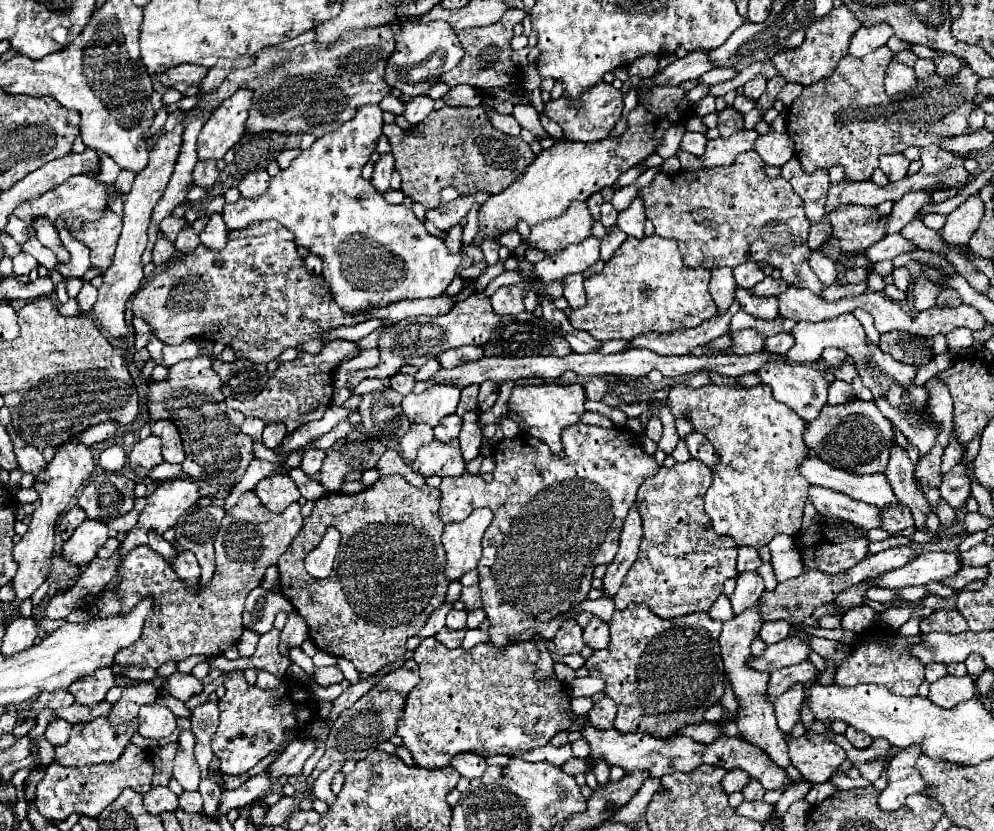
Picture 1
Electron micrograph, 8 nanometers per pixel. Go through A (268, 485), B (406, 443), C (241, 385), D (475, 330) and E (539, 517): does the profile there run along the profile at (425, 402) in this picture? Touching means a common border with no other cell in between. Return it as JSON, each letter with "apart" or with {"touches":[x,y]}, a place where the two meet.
{"A":"apart","B":{"touches":[423,423]},"C":"apart","D":"apart","E":"apart"}

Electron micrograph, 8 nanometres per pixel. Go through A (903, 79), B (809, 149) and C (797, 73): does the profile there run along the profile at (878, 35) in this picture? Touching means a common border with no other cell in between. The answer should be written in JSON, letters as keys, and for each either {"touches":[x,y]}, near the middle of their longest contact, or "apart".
{"A":"apart","B":{"touches":[865,54]},"C":{"touches":[850,37]}}

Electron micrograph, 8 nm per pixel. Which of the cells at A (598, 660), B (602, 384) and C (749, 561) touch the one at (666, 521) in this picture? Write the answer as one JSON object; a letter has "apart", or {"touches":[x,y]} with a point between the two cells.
{"A":{"touches":[656,614]},"B":"apart","C":{"touches":[736,560]}}

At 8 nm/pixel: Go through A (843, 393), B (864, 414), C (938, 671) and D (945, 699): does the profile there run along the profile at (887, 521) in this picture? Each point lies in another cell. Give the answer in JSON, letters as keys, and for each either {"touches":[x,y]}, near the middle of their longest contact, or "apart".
{"A":"apart","B":"apart","C":"apart","D":"apart"}

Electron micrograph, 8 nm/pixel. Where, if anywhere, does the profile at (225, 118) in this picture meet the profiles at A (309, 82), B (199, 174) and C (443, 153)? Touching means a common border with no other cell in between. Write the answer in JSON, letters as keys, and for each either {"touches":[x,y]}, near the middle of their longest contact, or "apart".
{"A":{"touches":[250,105]},"B":{"touches":[206,159]},"C":"apart"}

